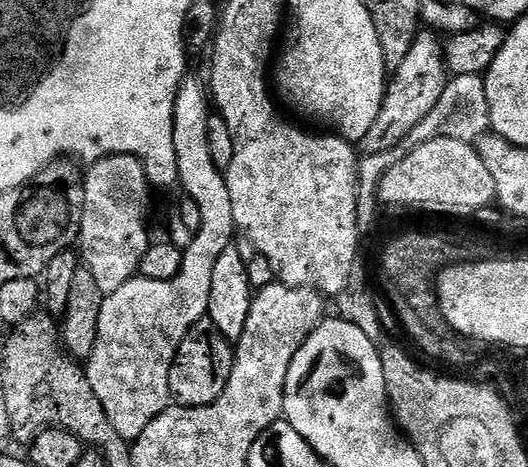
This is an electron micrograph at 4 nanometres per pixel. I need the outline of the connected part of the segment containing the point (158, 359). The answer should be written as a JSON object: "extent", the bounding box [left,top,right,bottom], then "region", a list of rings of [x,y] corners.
{"extent":[85,78,237,441],"region":[[[184,78],[175,102],[173,143],[177,149],[175,167],[179,183],[191,194],[190,202],[201,205],[201,229],[194,232],[191,244],[185,248],[177,277],[169,281],[136,277],[104,298],[98,343],[85,363],[87,380],[93,393],[97,393],[97,401],[101,401],[108,421],[128,441],[138,439],[153,417],[172,406],[171,370],[175,358],[189,329],[207,315],[213,269],[237,235],[227,177],[209,150],[213,103],[204,80],[202,83],[191,78]]]}

